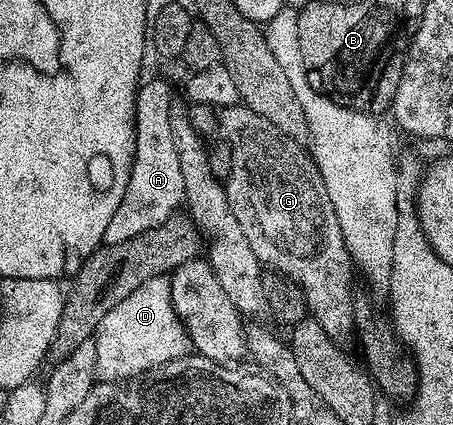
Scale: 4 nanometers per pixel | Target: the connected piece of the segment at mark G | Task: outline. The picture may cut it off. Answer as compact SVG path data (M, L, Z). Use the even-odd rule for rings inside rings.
M243 104L225 106L219 111L218 130L221 135L224 133L226 141L232 142L226 189L230 208L234 208L238 224L242 224L242 232L246 235L246 240L250 240L254 256L258 256L260 263L269 271L284 275L302 288L309 315L318 324L322 324L322 328L331 338L343 340L353 337L356 325L354 305L352 306L354 265L344 243L334 204L330 204L322 172L318 172L311 153L301 143L278 132L278 128L270 124L270 120L262 120L258 112Z

